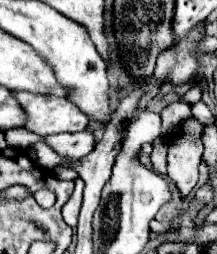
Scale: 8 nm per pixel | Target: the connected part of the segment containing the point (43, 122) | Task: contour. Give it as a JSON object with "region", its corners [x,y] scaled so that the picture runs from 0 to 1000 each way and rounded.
{"region":[[[83,362],[74,386],[129,449],[120,504],[184,535],[276,520],[378,520],[415,480],[415,465],[304,386],[138,370],[138,362]]]}

